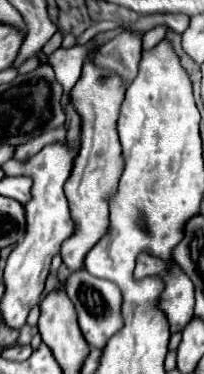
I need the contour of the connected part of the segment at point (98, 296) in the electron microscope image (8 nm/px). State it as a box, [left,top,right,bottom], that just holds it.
[66,269,122,349]

